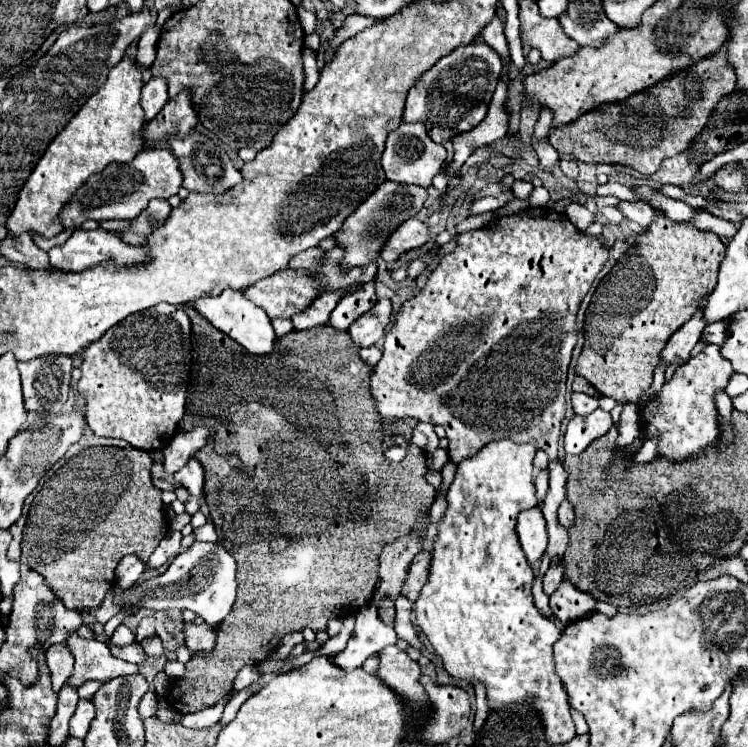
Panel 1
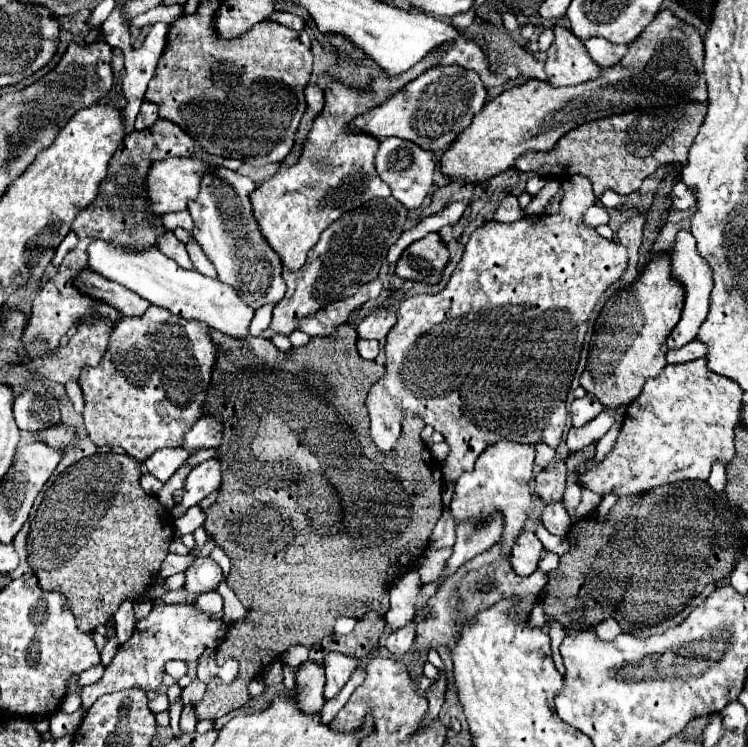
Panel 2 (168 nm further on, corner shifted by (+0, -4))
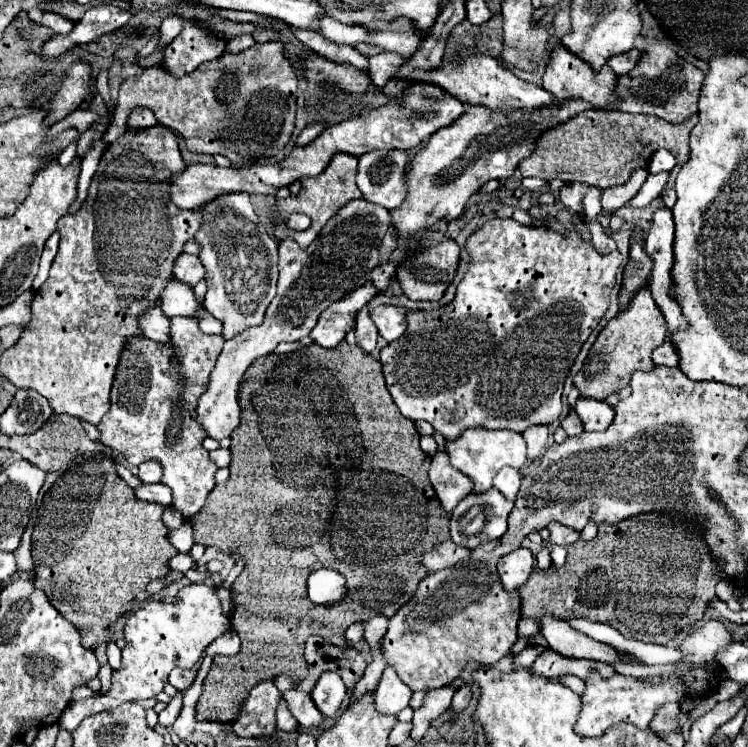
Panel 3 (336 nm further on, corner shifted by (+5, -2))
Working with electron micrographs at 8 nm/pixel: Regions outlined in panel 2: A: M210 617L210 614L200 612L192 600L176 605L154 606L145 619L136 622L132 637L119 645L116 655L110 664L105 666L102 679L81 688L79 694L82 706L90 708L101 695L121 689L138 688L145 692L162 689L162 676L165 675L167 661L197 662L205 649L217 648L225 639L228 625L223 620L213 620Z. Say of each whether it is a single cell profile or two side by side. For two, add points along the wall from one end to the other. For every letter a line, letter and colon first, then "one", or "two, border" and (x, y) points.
A: one

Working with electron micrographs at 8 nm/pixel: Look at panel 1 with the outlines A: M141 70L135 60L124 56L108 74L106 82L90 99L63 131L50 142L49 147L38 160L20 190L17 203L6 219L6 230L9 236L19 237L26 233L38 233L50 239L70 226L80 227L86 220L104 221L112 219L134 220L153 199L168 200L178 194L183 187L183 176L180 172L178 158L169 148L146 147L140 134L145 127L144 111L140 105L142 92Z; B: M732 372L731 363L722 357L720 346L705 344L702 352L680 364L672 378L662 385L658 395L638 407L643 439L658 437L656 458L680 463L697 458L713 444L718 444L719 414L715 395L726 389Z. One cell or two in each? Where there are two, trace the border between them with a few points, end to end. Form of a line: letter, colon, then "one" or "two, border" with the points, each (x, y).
A: two, border (146, 147), (134, 158), (113, 162), (92, 174), (61, 208), (59, 218), (65, 227)
B: one

